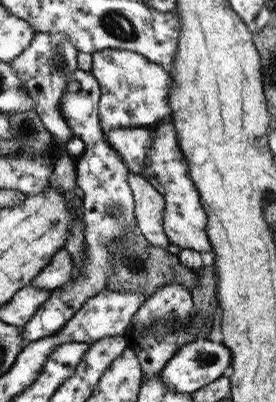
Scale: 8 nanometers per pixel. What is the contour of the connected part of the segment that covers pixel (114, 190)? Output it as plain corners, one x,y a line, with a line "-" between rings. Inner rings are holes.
78,70
75,76
71,79
71,82
66,86
66,92
64,97
60,100
60,111
64,116
64,119
68,121
70,129
74,131
74,136
80,137
84,143
86,143
86,150
76,160
76,172
79,174
79,186
83,192
83,215
85,220
84,225
87,228
84,230
86,235
86,258
84,258
84,266
80,268
80,276
76,276
72,280
68,281
66,285
59,286
58,289
50,291
50,298
40,309
36,312
35,316
27,322
23,328
23,340
22,343
30,344
40,340
40,338
46,338
46,336
52,336
64,329
67,326
67,322
71,320
74,314
78,310
82,309
84,303
92,296
100,293
104,287
107,286
108,275
112,273
112,265
114,265
114,256
112,256
112,250
110,250
110,241
112,239
122,239
128,235
130,225
137,225
135,218
135,197
134,191
130,185
130,170
128,166
124,164
123,159
120,158
120,154
110,146
110,143
106,139
106,133
103,131
103,127
100,126
98,116
98,104
100,100
100,85
93,78
91,72
84,72

